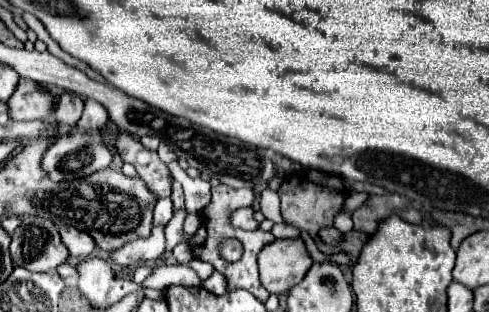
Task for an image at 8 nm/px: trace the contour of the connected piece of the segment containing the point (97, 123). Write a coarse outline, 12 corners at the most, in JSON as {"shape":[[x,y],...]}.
{"shape":[[93,100],[71,134],[53,142],[41,170],[77,180],[111,164],[101,130],[107,110]]}

